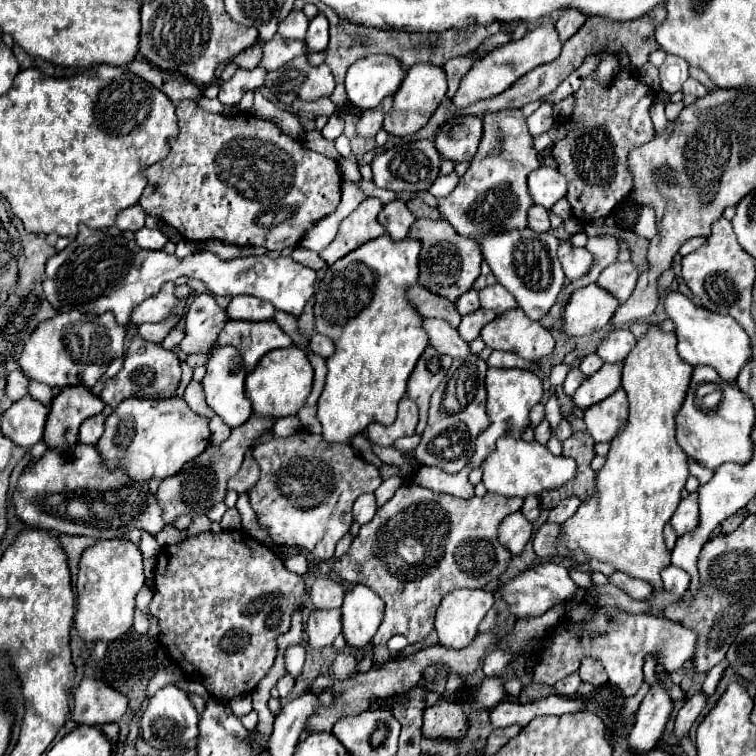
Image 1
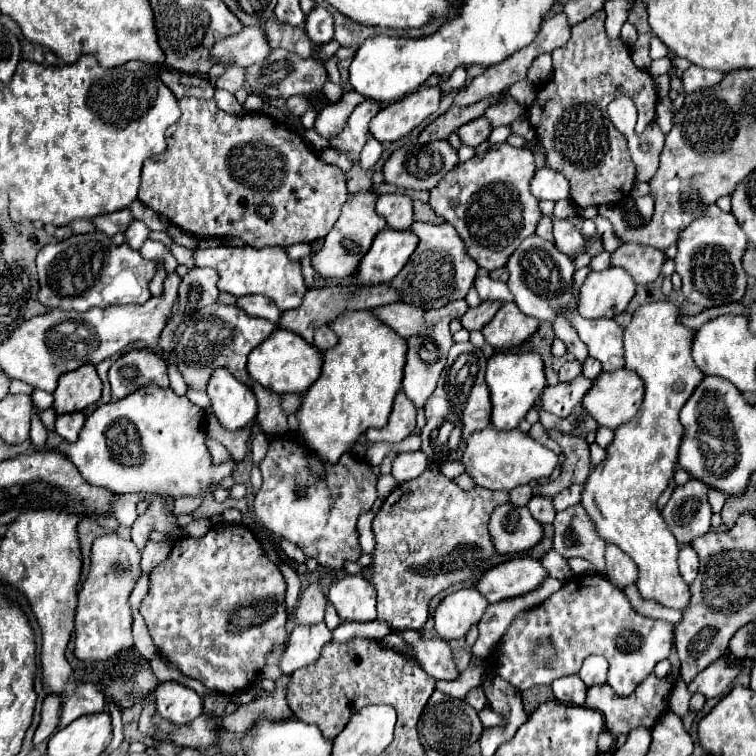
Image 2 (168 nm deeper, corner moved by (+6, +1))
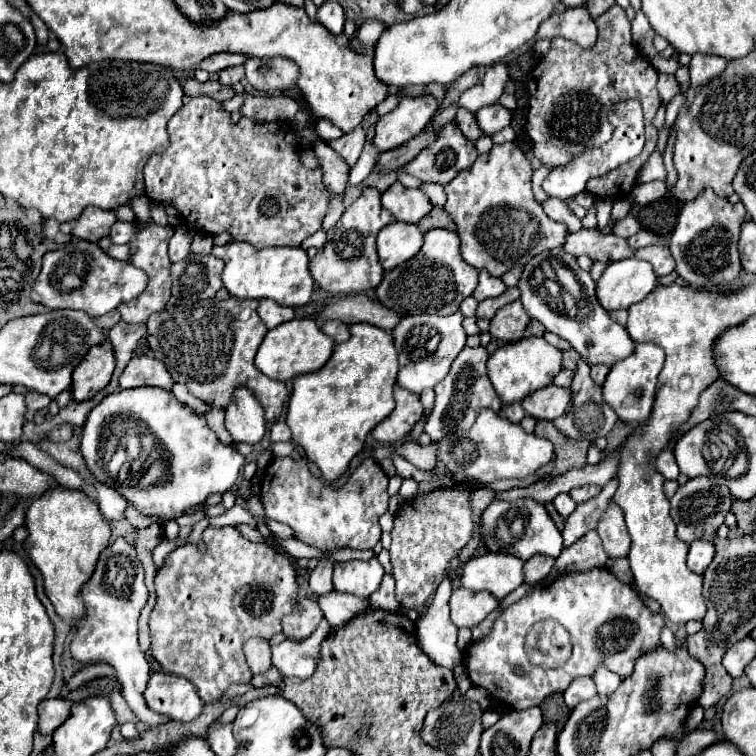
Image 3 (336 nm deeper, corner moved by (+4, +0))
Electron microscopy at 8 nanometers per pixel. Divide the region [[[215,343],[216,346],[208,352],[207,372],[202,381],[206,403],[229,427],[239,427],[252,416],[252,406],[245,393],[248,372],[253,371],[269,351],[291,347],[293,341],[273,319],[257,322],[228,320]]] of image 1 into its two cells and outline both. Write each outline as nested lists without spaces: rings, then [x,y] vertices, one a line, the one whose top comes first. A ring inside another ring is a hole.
[[[273,319],[257,322],[228,320],[215,343],[235,347],[248,372],[253,371],[259,360],[269,351],[293,345],[291,337]]]
[[[216,345],[208,352],[206,368],[202,387],[205,391],[207,405],[229,427],[235,428],[243,425],[252,416],[252,406],[245,393],[245,378],[247,378],[248,371],[241,354],[232,345]]]

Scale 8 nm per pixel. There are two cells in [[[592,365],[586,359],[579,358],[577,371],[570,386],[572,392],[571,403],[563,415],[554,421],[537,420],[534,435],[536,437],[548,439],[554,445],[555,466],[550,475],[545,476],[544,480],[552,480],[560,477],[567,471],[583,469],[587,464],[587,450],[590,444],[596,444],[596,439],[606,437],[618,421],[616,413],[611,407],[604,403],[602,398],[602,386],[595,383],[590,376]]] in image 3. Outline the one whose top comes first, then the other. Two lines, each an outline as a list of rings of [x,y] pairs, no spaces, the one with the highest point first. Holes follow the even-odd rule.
[[[579,358],[577,371],[575,371],[575,376],[570,386],[572,392],[571,403],[569,403],[565,413],[552,422],[555,428],[561,431],[563,435],[566,435],[567,438],[596,444],[596,439],[606,437],[611,429],[613,429],[615,422],[618,421],[618,417],[611,410],[611,407],[604,403],[602,386],[591,379],[591,366],[586,359]]]
[[[537,420],[534,435],[548,439],[554,445],[555,466],[553,472],[545,476],[544,480],[552,480],[554,477],[560,477],[560,475],[567,473],[567,471],[583,469],[585,465],[588,465],[587,450],[590,443],[567,438],[555,428],[552,421]]]

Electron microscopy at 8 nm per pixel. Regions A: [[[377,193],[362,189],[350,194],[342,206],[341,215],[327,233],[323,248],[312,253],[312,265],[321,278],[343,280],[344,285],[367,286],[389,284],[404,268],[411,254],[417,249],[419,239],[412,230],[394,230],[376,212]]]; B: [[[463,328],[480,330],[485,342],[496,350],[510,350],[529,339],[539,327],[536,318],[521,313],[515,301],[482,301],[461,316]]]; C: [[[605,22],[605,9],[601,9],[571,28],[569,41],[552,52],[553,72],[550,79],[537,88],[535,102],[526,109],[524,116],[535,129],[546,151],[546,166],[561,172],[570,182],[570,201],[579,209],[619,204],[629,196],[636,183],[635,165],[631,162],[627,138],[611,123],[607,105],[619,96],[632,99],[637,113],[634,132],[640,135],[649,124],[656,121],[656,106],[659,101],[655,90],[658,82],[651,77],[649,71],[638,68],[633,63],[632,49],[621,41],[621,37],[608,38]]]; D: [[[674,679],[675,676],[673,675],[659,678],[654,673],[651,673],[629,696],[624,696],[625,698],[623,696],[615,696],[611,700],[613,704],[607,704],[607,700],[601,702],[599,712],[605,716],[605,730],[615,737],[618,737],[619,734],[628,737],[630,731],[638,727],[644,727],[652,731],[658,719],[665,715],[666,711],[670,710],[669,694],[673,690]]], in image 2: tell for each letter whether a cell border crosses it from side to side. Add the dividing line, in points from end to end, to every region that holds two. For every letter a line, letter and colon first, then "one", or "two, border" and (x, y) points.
A: two, border (386, 227), (374, 236), (367, 251), (360, 259), (356, 271), (343, 280)
B: two, border (502, 303), (491, 317), (480, 331)
C: one
D: one

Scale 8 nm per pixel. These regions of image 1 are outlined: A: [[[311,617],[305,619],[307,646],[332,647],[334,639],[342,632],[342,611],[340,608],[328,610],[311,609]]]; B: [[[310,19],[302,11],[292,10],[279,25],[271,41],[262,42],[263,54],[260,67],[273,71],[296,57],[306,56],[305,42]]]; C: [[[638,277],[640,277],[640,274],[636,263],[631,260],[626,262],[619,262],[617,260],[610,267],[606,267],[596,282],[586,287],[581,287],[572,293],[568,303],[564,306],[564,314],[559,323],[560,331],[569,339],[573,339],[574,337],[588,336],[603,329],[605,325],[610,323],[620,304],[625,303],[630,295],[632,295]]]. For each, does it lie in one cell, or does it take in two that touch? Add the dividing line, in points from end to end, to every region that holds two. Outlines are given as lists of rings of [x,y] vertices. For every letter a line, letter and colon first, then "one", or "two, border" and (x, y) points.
A: one
B: two, border (276, 34), (288, 39), (304, 40)
C: two, border (595, 283), (608, 291), (620, 303)

